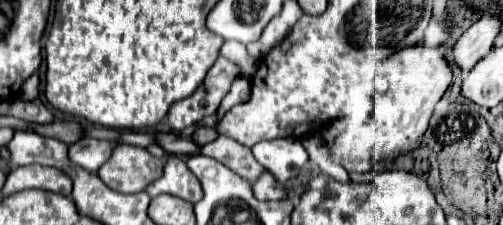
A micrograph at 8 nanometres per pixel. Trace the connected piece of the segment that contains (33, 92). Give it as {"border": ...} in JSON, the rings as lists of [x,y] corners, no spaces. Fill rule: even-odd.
{"border":[[[31,75],[21,87],[21,99],[23,101],[33,101],[33,99],[37,99],[37,95],[39,95],[39,77]]]}

